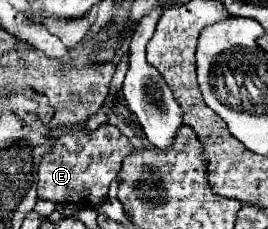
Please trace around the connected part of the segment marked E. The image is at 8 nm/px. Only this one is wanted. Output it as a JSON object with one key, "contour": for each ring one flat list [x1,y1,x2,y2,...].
{"contour":[[104,124,92,134,86,134,76,126,52,142,52,152,44,156,38,168,38,198,52,200,56,204,72,202,84,208,94,208,106,200,108,186,120,172,122,158,134,150,130,140,112,124]]}

